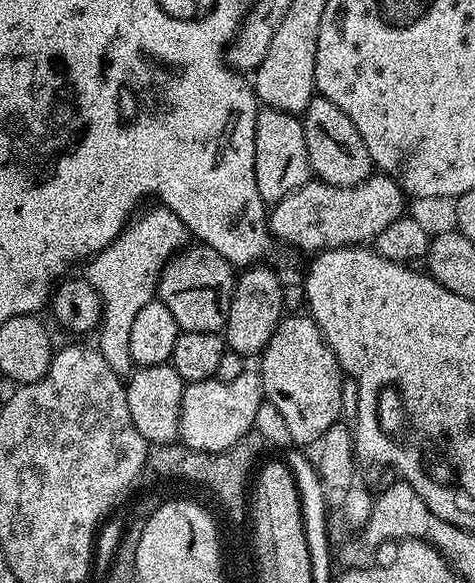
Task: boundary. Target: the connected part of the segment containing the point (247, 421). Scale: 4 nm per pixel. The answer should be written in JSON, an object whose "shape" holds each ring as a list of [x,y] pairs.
{"shape":[[[255,373],[239,374],[224,382],[221,379],[219,376],[206,378],[183,387],[178,441],[190,450],[204,454],[229,451],[253,430],[257,410],[265,401],[262,377]]]}

